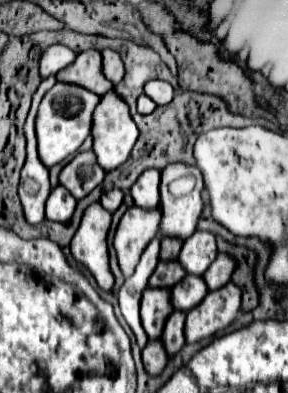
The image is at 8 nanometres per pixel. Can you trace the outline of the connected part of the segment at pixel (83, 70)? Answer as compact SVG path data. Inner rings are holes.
M98 50L80 52L76 62L72 66L64 68L62 72L58 72L56 78L60 82L82 86L98 96L104 96L106 92L110 92L114 88L114 84L110 84L110 80L106 80L106 76L102 72L102 54Z

